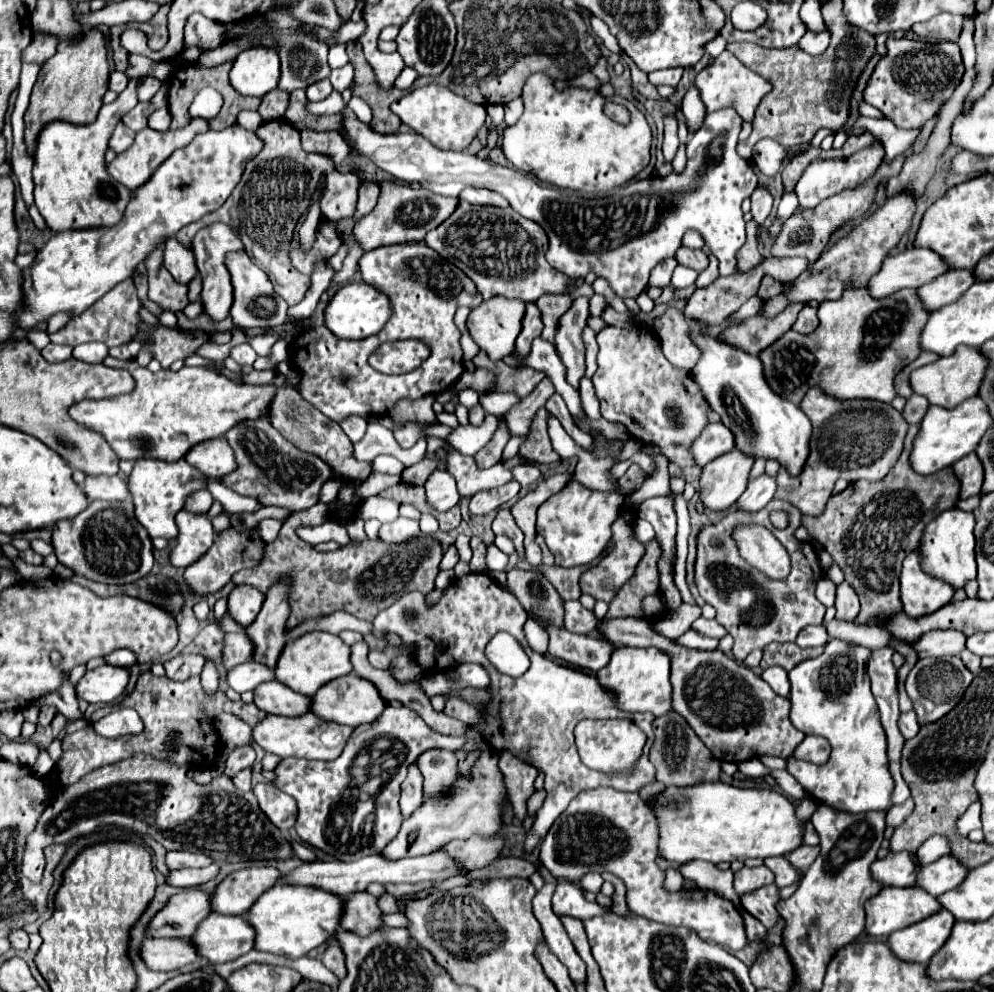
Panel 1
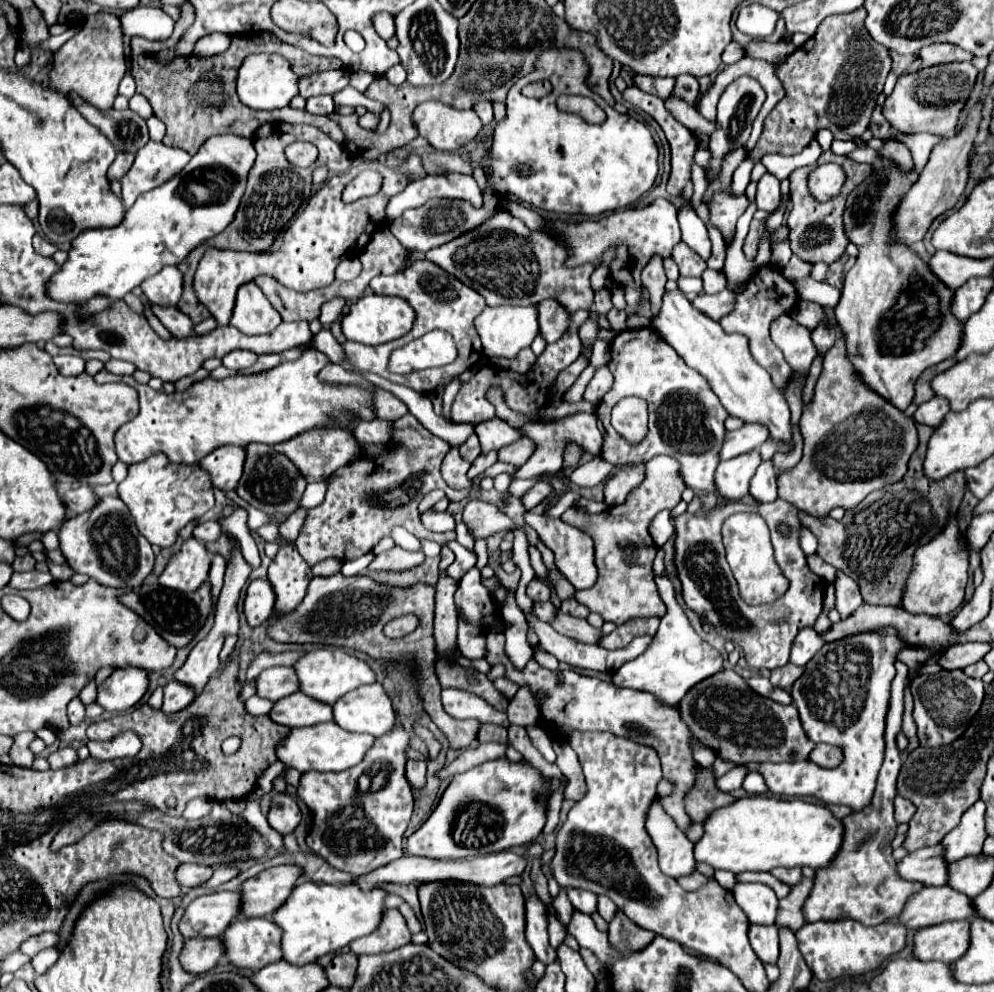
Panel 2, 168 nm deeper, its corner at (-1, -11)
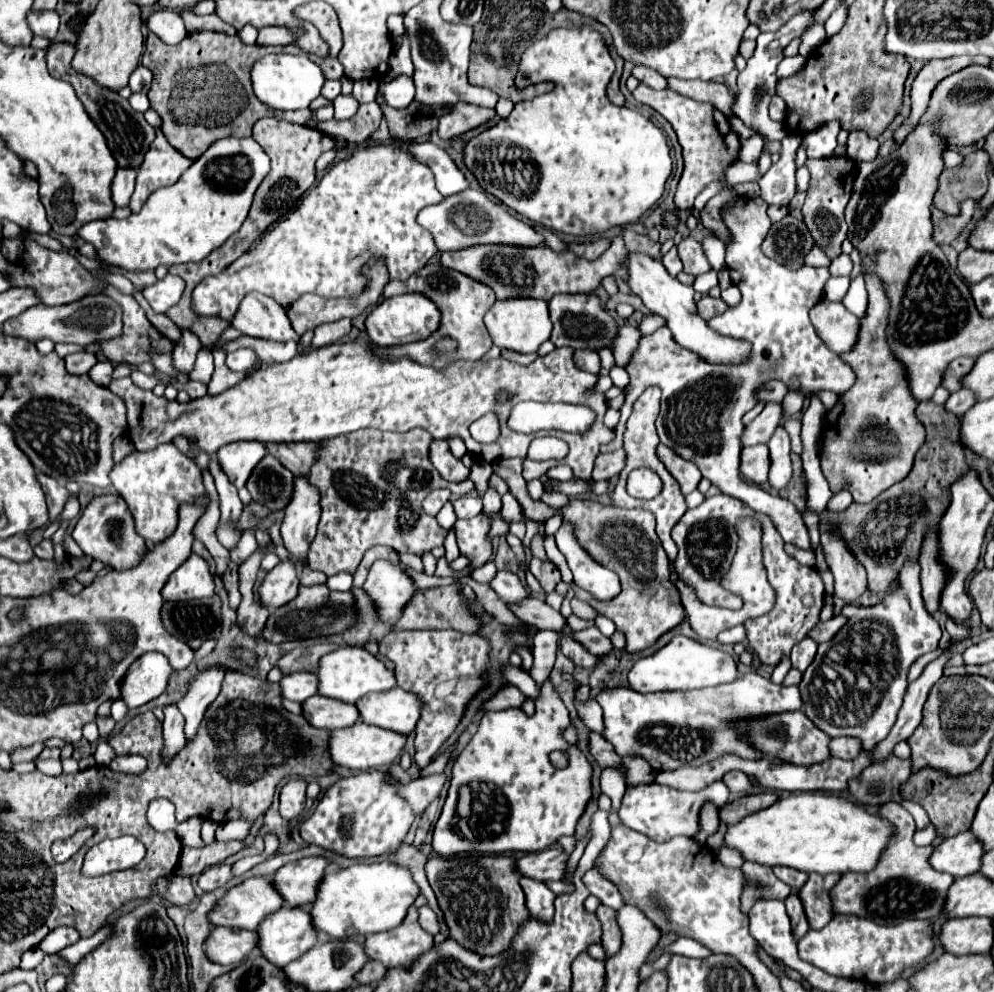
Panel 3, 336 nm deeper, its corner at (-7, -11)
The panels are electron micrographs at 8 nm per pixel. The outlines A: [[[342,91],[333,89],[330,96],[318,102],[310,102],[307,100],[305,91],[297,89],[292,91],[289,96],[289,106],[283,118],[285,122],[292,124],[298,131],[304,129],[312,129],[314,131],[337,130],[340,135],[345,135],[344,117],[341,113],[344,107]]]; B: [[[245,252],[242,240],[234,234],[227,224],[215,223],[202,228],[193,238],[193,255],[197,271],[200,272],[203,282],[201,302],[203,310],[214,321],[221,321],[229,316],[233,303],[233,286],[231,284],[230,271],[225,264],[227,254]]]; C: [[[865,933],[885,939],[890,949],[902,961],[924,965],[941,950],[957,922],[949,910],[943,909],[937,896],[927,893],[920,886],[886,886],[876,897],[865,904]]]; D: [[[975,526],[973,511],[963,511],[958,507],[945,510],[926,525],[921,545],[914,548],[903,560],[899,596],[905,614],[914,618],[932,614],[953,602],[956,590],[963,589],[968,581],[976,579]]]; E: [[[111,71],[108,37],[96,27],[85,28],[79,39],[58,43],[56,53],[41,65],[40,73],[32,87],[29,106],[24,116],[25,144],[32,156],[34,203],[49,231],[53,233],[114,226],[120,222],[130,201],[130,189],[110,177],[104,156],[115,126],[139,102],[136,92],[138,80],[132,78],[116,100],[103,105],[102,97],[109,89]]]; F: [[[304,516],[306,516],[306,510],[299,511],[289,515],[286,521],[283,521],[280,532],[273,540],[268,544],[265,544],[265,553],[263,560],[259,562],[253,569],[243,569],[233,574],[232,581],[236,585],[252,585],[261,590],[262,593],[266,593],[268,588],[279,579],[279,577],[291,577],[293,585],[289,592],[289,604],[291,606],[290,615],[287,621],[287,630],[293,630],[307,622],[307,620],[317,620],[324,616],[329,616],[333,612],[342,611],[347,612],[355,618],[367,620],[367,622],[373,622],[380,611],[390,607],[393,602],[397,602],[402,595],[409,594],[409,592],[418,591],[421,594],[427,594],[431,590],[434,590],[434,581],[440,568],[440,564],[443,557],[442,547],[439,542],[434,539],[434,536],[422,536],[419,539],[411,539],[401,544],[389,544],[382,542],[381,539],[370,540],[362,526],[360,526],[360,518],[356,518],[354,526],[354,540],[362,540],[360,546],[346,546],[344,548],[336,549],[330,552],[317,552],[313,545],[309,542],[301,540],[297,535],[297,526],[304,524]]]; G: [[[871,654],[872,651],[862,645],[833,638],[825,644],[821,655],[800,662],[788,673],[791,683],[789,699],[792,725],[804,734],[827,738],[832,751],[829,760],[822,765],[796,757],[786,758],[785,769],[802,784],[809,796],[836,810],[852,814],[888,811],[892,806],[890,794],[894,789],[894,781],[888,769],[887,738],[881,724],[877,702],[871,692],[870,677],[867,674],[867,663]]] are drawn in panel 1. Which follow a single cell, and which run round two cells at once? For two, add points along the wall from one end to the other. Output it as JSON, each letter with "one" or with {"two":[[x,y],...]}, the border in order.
{"A":{"two":[[308,100],[306,107],[314,113],[340,113]]},"B":"one","C":{"two":[[943,909],[939,909],[906,927],[897,929],[884,938]]},"D":{"two":[[919,547],[918,554],[921,567],[928,573],[947,582],[955,590]]},"E":{"two":[[102,104],[92,123],[76,124],[64,119],[52,119],[40,130],[32,154]]},"F":"one","G":"one"}

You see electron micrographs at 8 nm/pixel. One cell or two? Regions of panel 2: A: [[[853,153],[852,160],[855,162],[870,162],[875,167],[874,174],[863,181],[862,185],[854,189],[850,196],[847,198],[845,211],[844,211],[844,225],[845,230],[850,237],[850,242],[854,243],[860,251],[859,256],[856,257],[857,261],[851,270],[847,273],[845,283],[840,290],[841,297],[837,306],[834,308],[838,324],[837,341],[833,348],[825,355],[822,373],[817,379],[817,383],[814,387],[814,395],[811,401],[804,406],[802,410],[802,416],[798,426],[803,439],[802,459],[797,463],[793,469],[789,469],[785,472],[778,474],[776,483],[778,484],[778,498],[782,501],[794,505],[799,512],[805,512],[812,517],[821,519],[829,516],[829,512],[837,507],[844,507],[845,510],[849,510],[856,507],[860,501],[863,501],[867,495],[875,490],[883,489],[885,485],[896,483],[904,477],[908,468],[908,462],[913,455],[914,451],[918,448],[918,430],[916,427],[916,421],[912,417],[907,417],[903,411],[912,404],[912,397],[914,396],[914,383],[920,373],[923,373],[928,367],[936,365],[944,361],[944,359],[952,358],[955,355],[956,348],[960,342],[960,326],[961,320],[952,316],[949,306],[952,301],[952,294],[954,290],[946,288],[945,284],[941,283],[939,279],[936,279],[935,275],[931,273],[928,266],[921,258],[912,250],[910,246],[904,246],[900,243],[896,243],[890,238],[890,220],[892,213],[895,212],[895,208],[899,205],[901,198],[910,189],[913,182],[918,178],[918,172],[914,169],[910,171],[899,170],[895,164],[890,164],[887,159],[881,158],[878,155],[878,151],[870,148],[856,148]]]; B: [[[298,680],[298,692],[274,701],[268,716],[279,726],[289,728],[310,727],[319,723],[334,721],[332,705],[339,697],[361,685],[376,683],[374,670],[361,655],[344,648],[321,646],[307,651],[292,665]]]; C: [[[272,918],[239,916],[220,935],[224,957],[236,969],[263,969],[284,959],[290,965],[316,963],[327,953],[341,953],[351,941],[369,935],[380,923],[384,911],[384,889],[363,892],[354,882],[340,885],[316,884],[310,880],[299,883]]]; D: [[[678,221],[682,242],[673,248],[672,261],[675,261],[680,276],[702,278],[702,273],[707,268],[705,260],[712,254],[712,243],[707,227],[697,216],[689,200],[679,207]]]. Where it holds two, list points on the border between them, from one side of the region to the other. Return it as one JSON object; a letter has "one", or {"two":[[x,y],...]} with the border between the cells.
{"A":{"two":[[838,331],[843,337],[843,347],[847,362],[855,375],[864,385],[902,411]]},"B":{"two":[[298,692],[300,691],[312,699],[331,706]]},"C":{"two":[[271,919],[271,922],[280,932],[279,948],[282,958]]},"D":{"two":[[682,242],[687,244],[704,260]]}}

